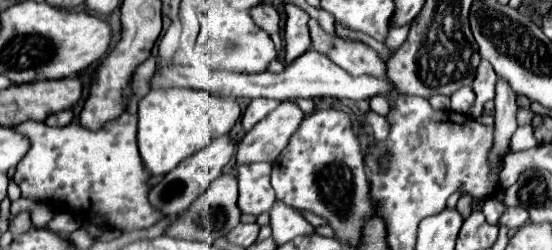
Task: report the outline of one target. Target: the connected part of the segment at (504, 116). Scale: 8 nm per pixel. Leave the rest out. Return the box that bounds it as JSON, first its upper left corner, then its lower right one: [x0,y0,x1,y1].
[492,80,518,160]

